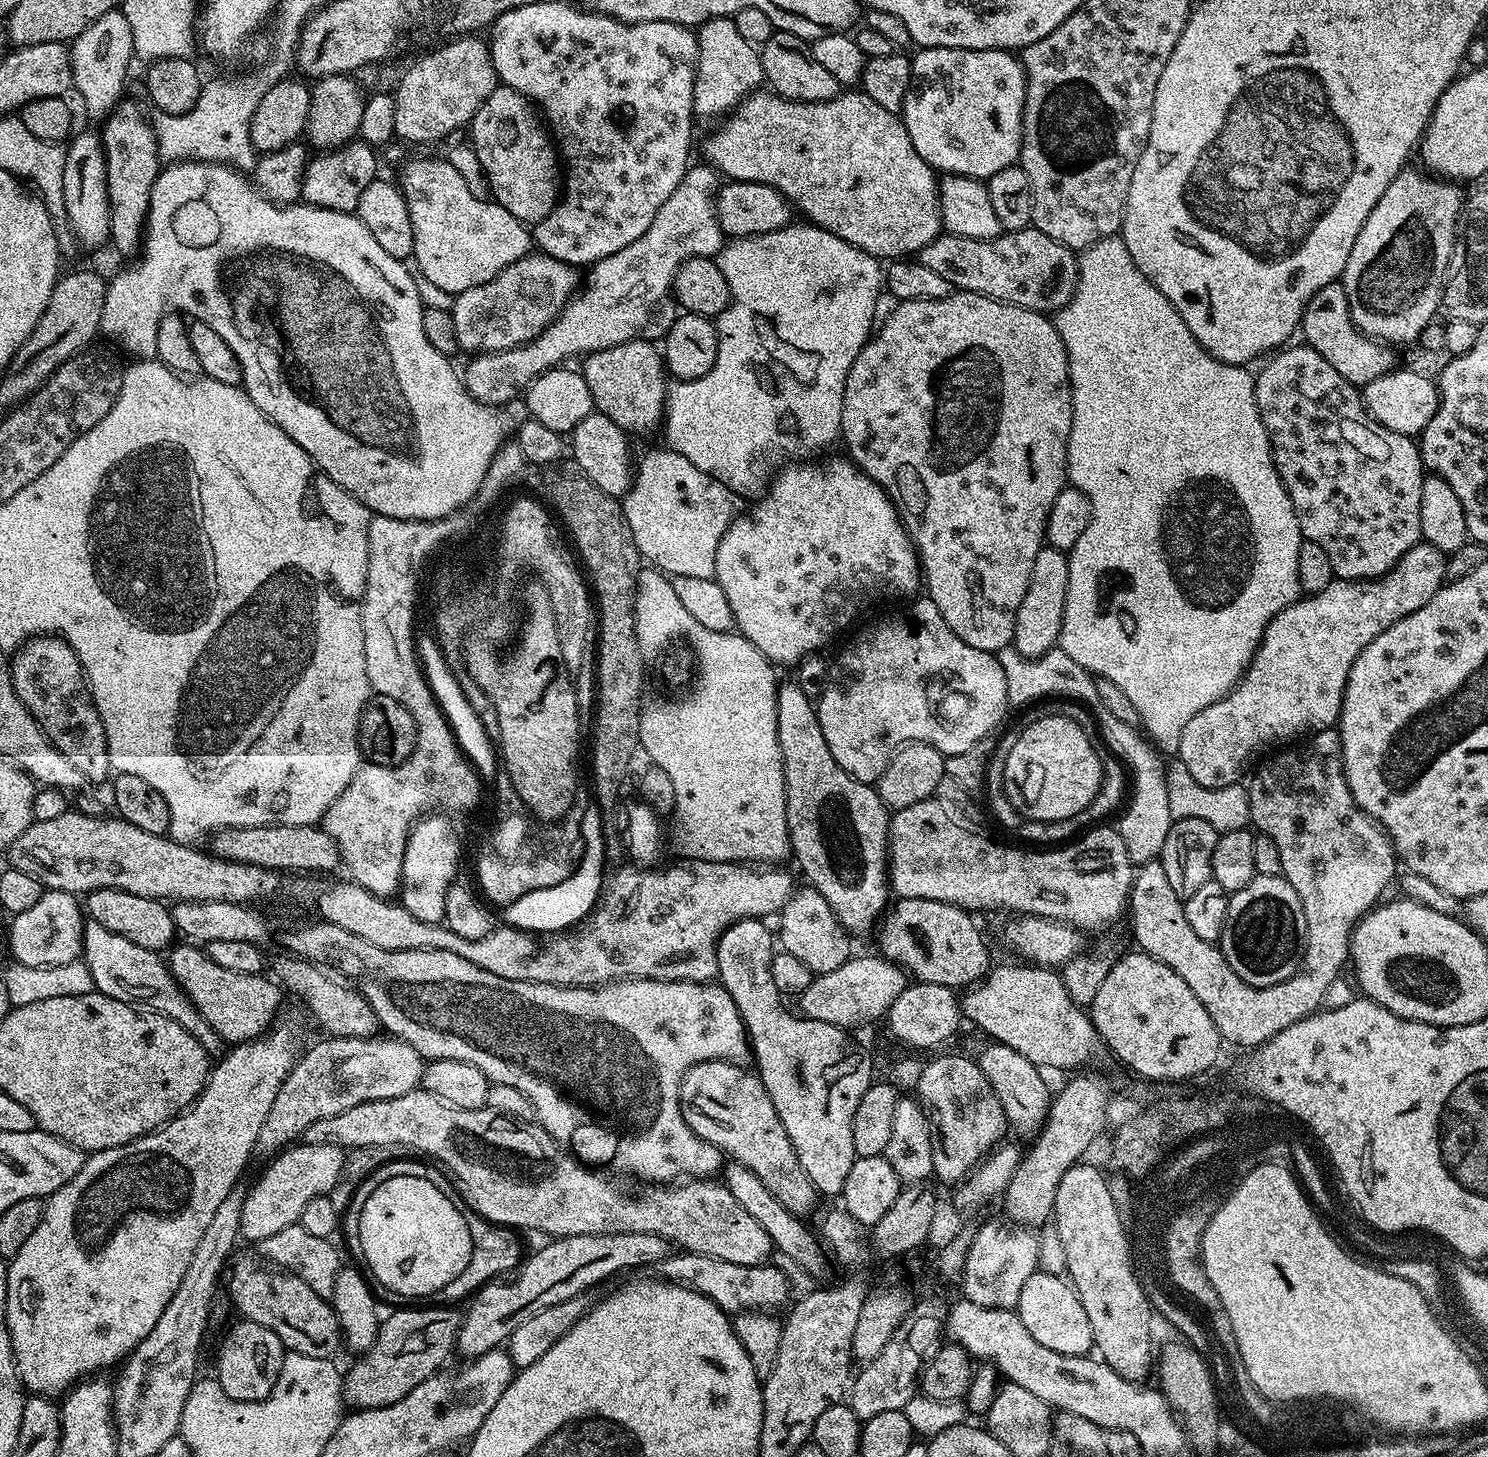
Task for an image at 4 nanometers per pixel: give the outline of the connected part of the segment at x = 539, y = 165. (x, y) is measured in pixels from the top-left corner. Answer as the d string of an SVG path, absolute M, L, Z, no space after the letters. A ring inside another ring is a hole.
M498 86L490 94L490 98L482 102L472 120L470 131L470 145L477 152L485 178L488 179L491 199L510 210L510 214L514 214L514 218L521 220L525 226L535 226L542 218L546 218L546 214L554 210L557 200L562 195L562 164L532 101L512 88Z

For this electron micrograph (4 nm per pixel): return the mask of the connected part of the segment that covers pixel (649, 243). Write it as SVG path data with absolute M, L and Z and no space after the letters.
M711 166L704 168L689 167L682 182L666 198L662 210L650 222L650 230L642 234L642 238L630 242L618 254L610 254L610 258L602 258L597 264L587 269L582 280L582 290L569 300L562 311L556 315L556 320L542 330L530 342L521 344L518 348L511 348L505 352L485 352L471 357L468 369L462 372L464 387L475 400L484 404L504 406L518 394L523 393L528 385L545 371L563 365L571 356L583 357L590 352L601 352L610 346L618 346L622 342L631 340L663 341L670 326L678 315L676 298L672 294L672 283L680 265L695 256L715 257L726 243L726 237L720 230L720 223L716 217L715 198L718 191L718 173Z

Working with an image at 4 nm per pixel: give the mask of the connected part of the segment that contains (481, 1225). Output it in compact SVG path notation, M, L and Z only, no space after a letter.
M396 1160L393 1164L384 1164L377 1172L370 1173L361 1182L360 1189L356 1192L354 1232L357 1237L364 1232L364 1208L368 1208L368 1200L372 1200L372 1196L376 1196L376 1192L380 1192L380 1188L384 1188L384 1184L392 1184L392 1180L401 1180L411 1176L415 1180L424 1180L424 1184L432 1184L432 1188L436 1188L436 1192L440 1192L440 1196L444 1196L444 1200L448 1200L448 1204L452 1204L452 1208L456 1208L456 1216L460 1216L460 1220L464 1220L464 1228L468 1228L468 1260L464 1260L464 1268L460 1268L460 1272L456 1272L456 1276L452 1276L452 1280L440 1284L440 1288L432 1288L432 1292L400 1292L400 1288L396 1288L391 1295L397 1301L407 1302L412 1306L448 1306L456 1302L452 1300L460 1300L463 1296L471 1297L481 1286L503 1277L500 1276L503 1272L511 1273L521 1263L520 1248L522 1249L522 1244L513 1229L494 1224L490 1220L485 1220L483 1216L479 1216L460 1197L457 1185L439 1167L428 1164L419 1164L416 1160Z

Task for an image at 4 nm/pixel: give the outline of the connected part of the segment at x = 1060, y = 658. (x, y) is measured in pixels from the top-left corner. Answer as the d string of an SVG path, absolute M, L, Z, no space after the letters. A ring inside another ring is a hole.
M1009 646L999 652L998 659L1006 674L1007 703L1028 706L1045 698L1067 698L1088 706L1099 705L1100 699L1093 674L1078 666L1078 662L1074 662L1074 658L1070 658L1070 654L1066 654L1058 646L1051 648L1046 654L1034 657L1024 656L1015 647Z

